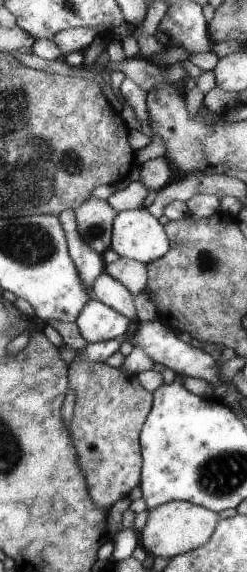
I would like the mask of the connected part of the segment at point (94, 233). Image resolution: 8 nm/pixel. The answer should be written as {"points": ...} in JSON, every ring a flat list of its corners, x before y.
{"points":[[93,196,77,210,77,213,82,238,100,254,109,250,113,241,114,219,118,212,106,199]]}

